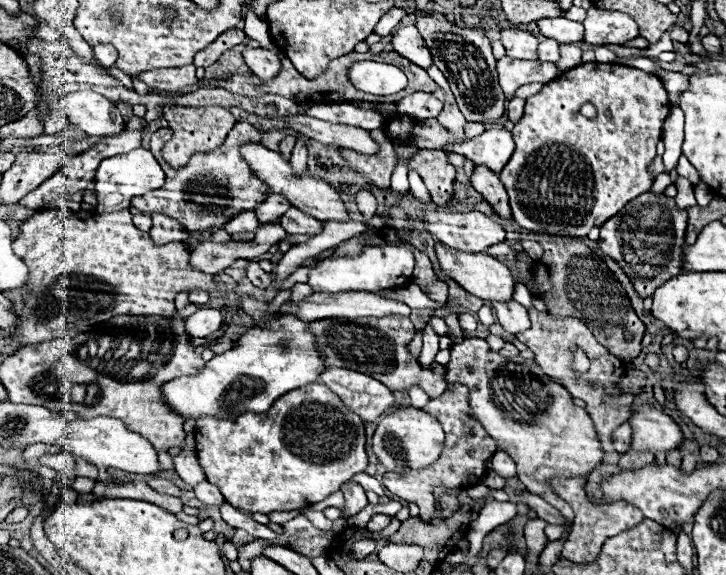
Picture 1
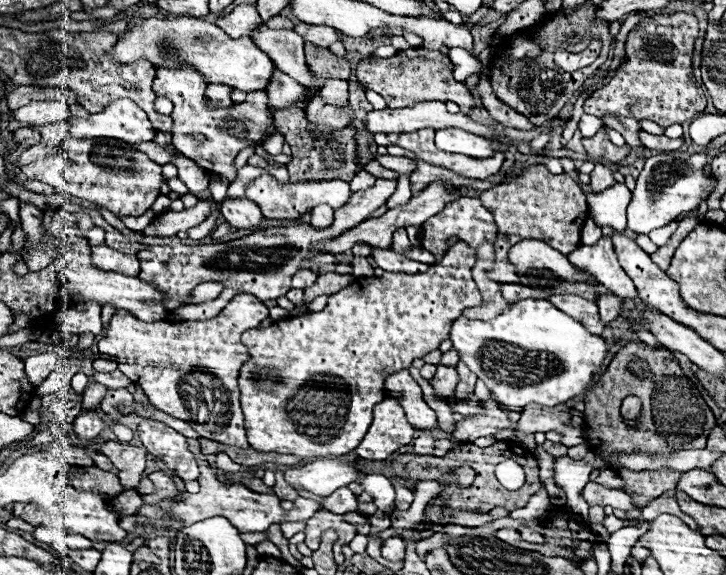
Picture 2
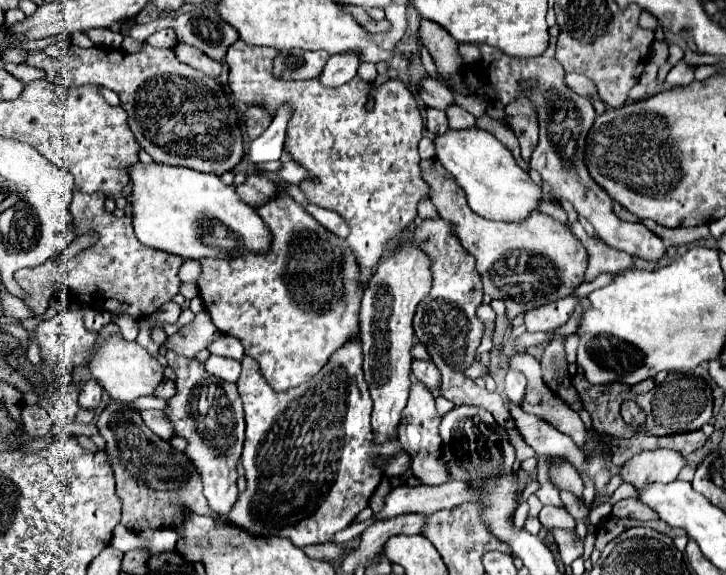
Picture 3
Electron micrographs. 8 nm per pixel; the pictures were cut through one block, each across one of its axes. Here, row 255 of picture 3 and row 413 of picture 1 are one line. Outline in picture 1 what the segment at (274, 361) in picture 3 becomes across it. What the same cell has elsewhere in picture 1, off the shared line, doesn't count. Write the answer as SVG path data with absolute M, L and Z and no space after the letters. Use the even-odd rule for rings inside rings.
M308 384L280 396L264 414L244 412L234 422L216 420L212 416L200 418L194 428L198 462L206 472L206 480L220 488L224 500L234 508L248 512L286 512L306 508L326 496L338 492L358 472L368 466L364 450L364 422L324 384Z

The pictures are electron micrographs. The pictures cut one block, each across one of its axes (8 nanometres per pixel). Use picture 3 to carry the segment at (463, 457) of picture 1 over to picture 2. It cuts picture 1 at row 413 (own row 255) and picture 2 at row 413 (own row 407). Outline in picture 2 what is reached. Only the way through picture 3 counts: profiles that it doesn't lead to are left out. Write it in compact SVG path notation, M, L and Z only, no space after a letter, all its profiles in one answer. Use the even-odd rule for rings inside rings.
M484 406L482 414L456 420L456 428L454 428L452 436L458 442L474 442L476 438L492 436L494 432L498 432L500 428L506 428L506 426L516 428L516 424L512 424L508 420L508 410L502 410L500 406Z

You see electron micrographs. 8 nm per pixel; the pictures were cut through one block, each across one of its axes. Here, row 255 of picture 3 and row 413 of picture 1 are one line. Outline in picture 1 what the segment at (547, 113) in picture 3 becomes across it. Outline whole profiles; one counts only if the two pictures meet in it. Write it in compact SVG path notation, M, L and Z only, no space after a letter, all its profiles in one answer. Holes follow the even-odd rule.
M640 404L638 410L630 412L628 422L632 426L634 450L670 452L684 442L680 426L662 410L656 410L650 404Z

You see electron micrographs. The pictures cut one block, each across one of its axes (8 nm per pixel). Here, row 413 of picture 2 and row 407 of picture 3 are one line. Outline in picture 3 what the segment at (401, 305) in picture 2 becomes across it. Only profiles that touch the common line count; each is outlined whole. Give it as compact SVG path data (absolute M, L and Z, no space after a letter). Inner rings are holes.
M354 338L332 354L326 366L306 384L300 384L286 392L274 392L262 378L258 362L250 356L242 358L242 374L236 382L246 414L246 440L242 452L242 464L246 470L248 488L238 496L238 502L224 518L226 522L240 526L248 534L276 534L288 538L294 546L304 548L308 544L330 542L336 532L348 528L354 518L368 506L382 468L370 462L370 456L384 456L386 460L402 452L398 436L392 442L372 442L372 398L362 374L362 342Z

